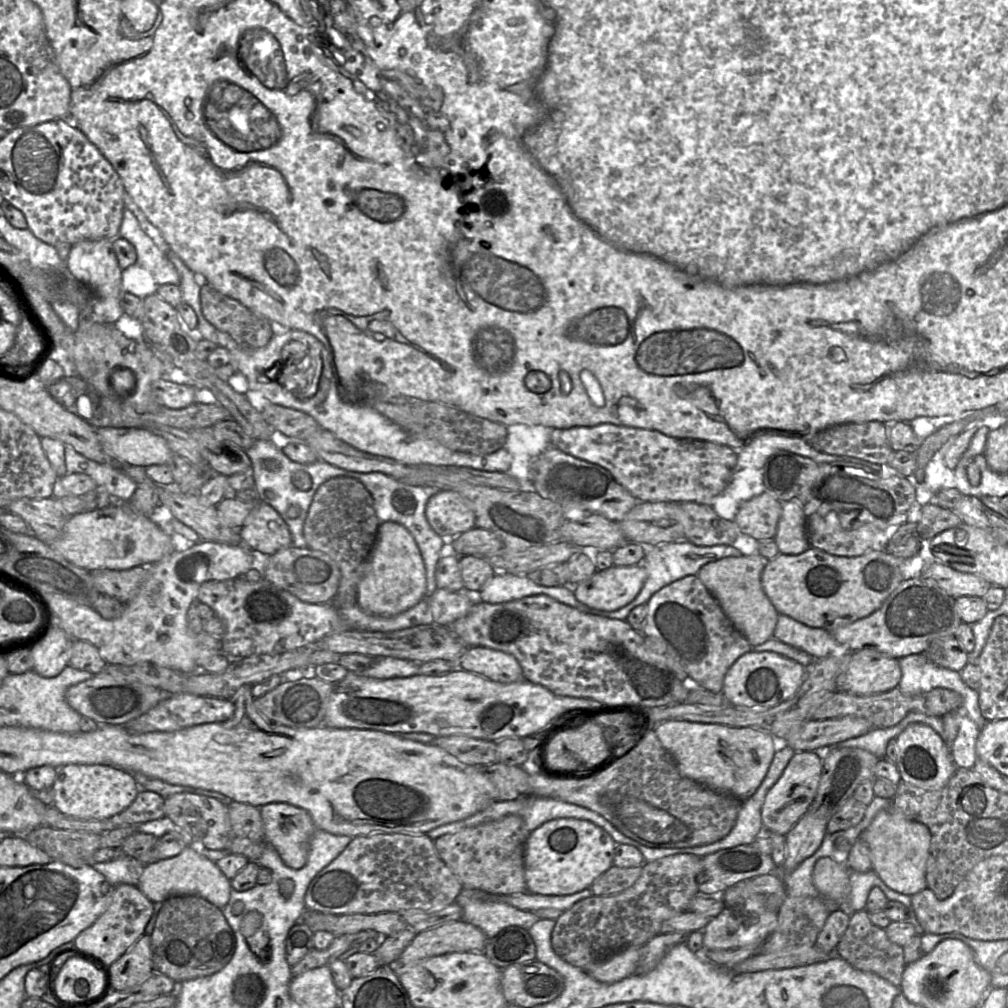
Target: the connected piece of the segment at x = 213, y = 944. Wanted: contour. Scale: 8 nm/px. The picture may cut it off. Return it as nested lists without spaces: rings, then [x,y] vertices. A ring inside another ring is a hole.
[[[196,895],[172,896],[163,901],[151,934],[153,970],[177,983],[220,971],[236,950],[234,931],[221,909]]]

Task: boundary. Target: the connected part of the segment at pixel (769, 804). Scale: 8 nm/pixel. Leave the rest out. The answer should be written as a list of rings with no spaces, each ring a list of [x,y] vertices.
[[[813,751],[796,752],[779,780],[770,788],[762,806],[764,830],[786,835],[804,816],[813,802],[822,774],[823,759]]]

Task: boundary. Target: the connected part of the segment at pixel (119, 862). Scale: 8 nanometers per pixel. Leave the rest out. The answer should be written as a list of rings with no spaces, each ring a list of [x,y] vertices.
[[[121,854],[110,862],[97,862],[94,869],[105,876],[113,886],[130,884],[136,886],[145,864],[133,857]]]

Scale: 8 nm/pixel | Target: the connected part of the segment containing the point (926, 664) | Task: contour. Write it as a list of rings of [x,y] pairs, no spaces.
[[[912,654],[898,659],[902,676],[899,685],[905,695],[931,691],[935,686],[968,687],[958,671],[939,667],[924,654]]]

